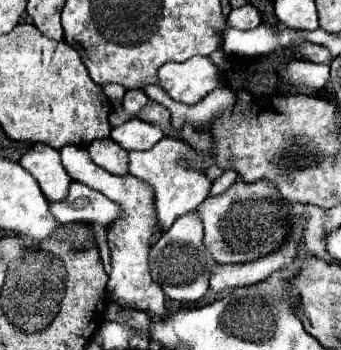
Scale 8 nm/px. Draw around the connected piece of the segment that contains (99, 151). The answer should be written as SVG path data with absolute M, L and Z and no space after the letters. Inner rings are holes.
M93 140L87 146L87 152L91 154L91 160L103 170L117 176L127 174L127 150L123 150L113 140Z

